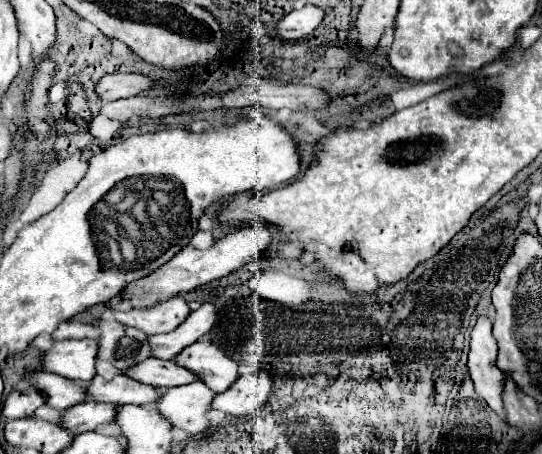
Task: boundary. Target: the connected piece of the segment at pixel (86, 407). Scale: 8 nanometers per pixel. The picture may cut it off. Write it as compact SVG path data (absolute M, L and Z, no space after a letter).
M86 400L66 410L64 416L60 418L60 426L64 426L64 430L76 436L88 430L96 430L96 426L100 424L114 422L114 416L116 416L114 404L100 404Z

